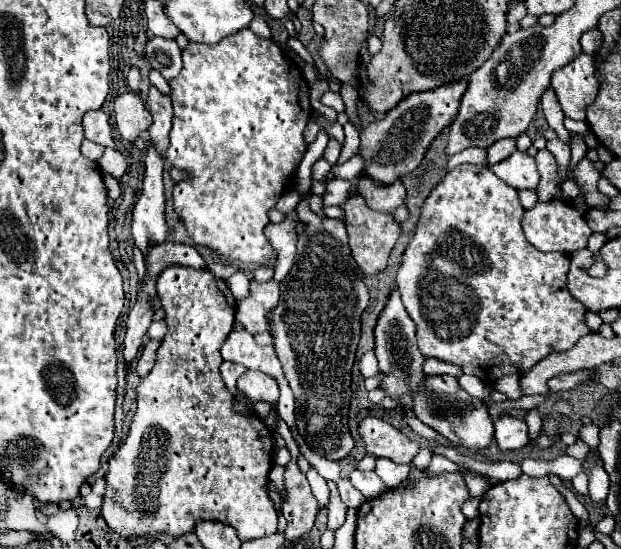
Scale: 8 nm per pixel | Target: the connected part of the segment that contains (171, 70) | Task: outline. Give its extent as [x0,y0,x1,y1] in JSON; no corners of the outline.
[147,37,181,81]

